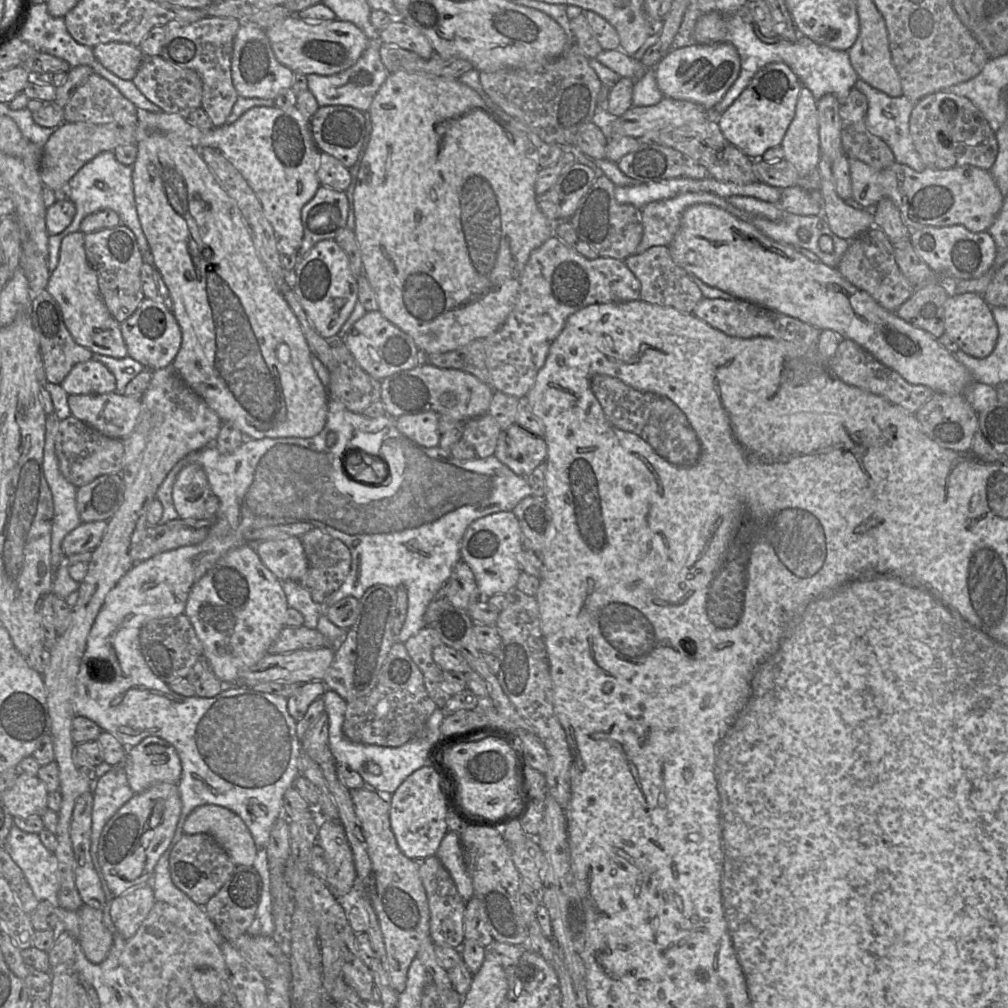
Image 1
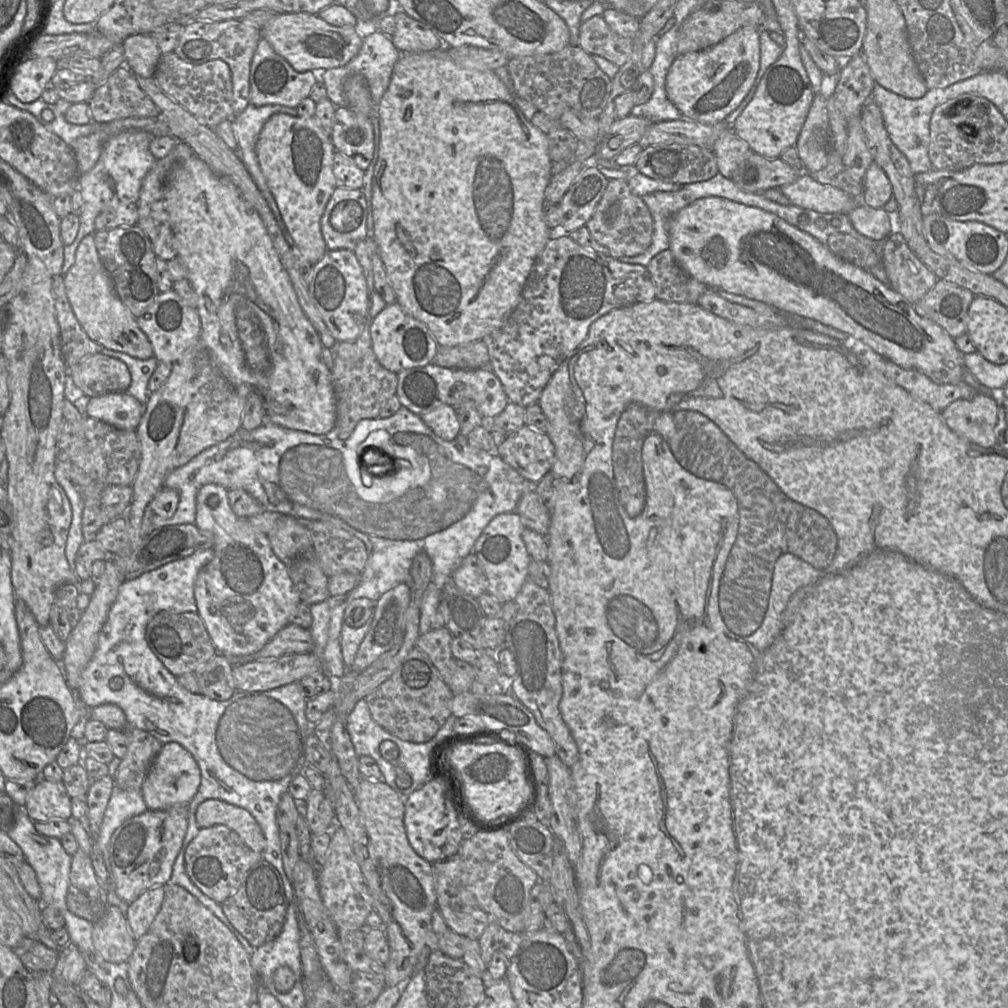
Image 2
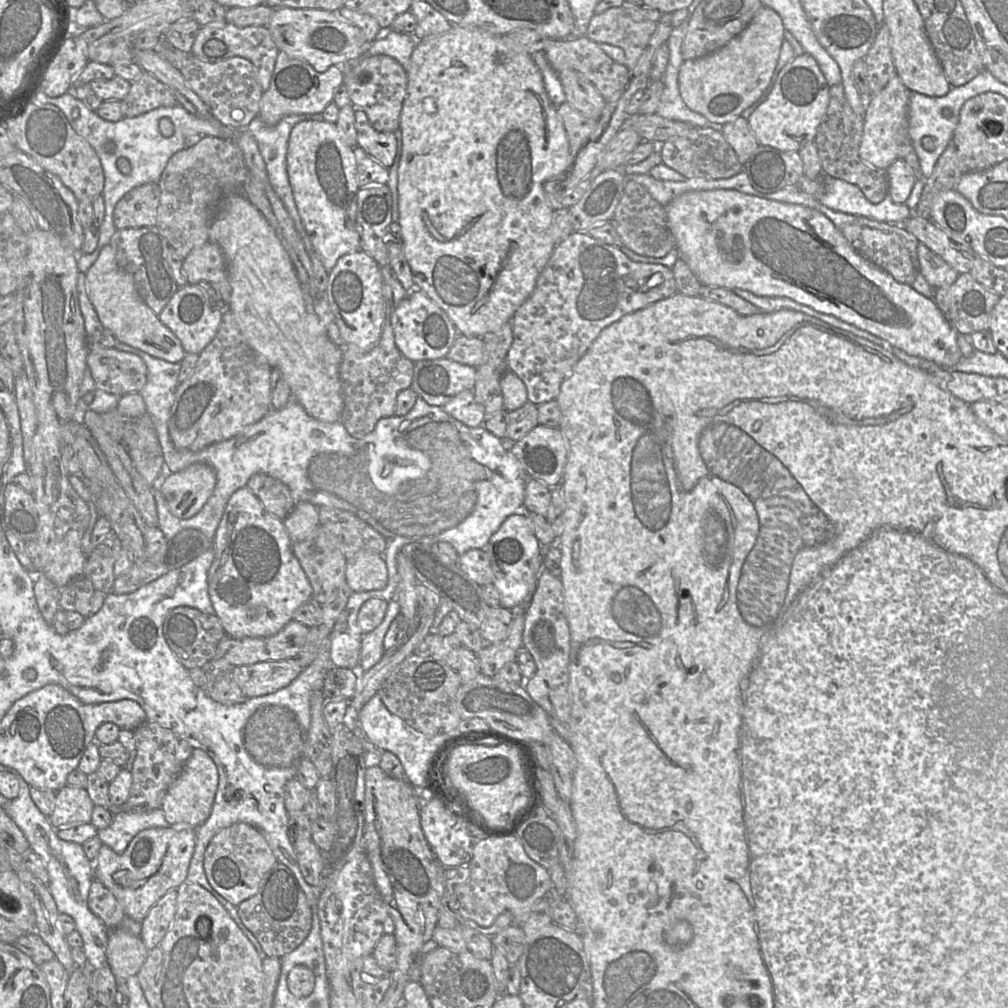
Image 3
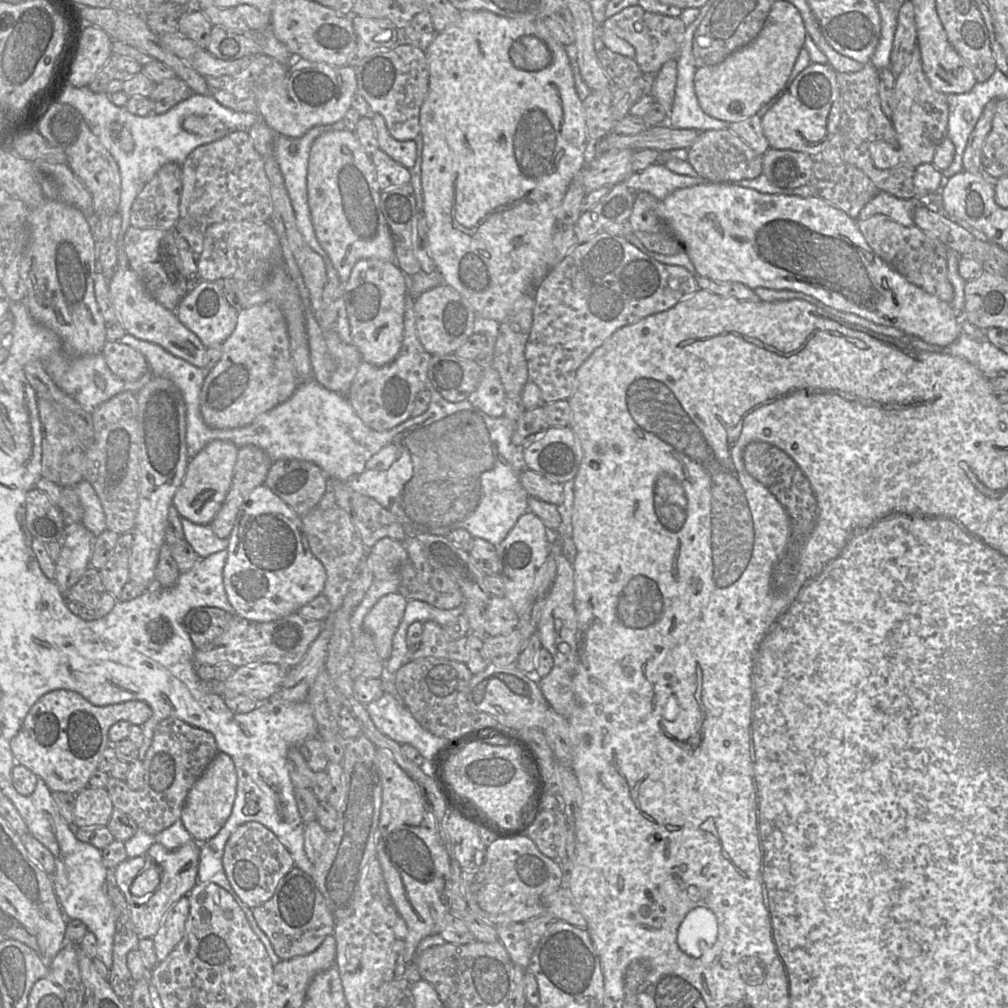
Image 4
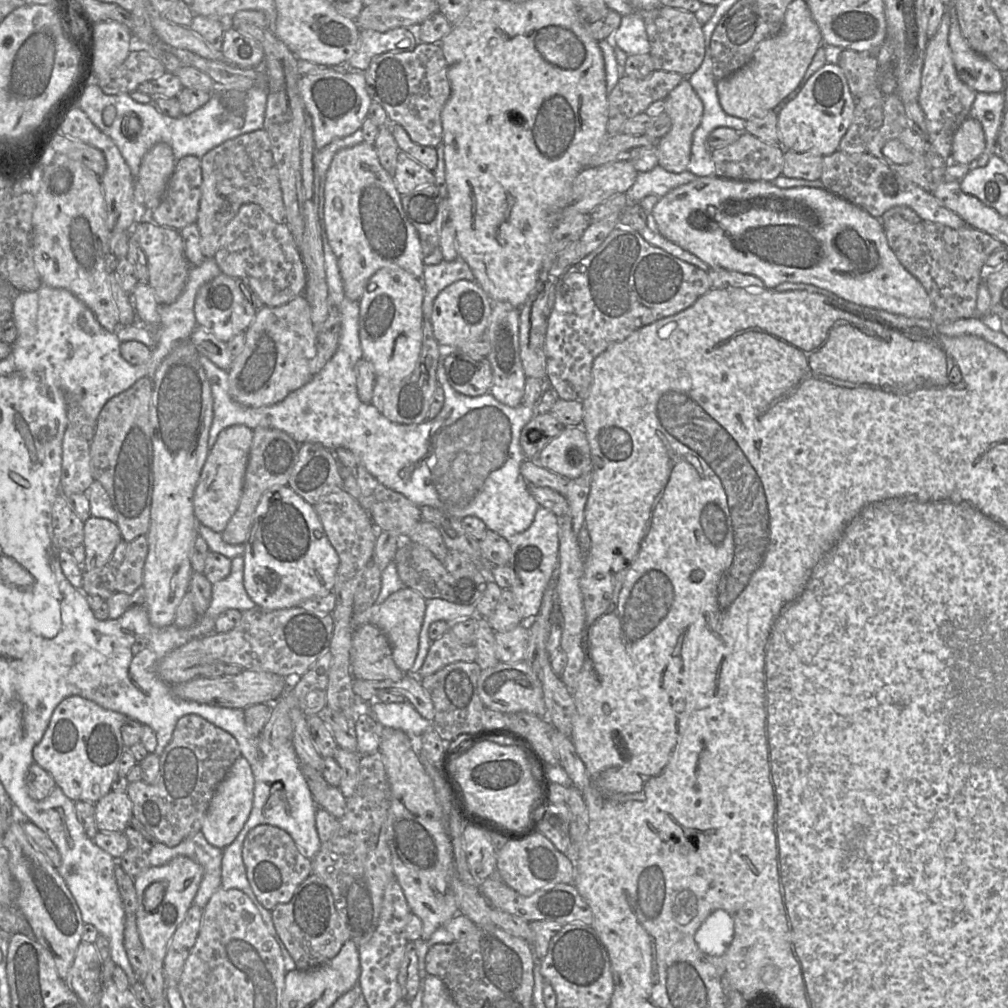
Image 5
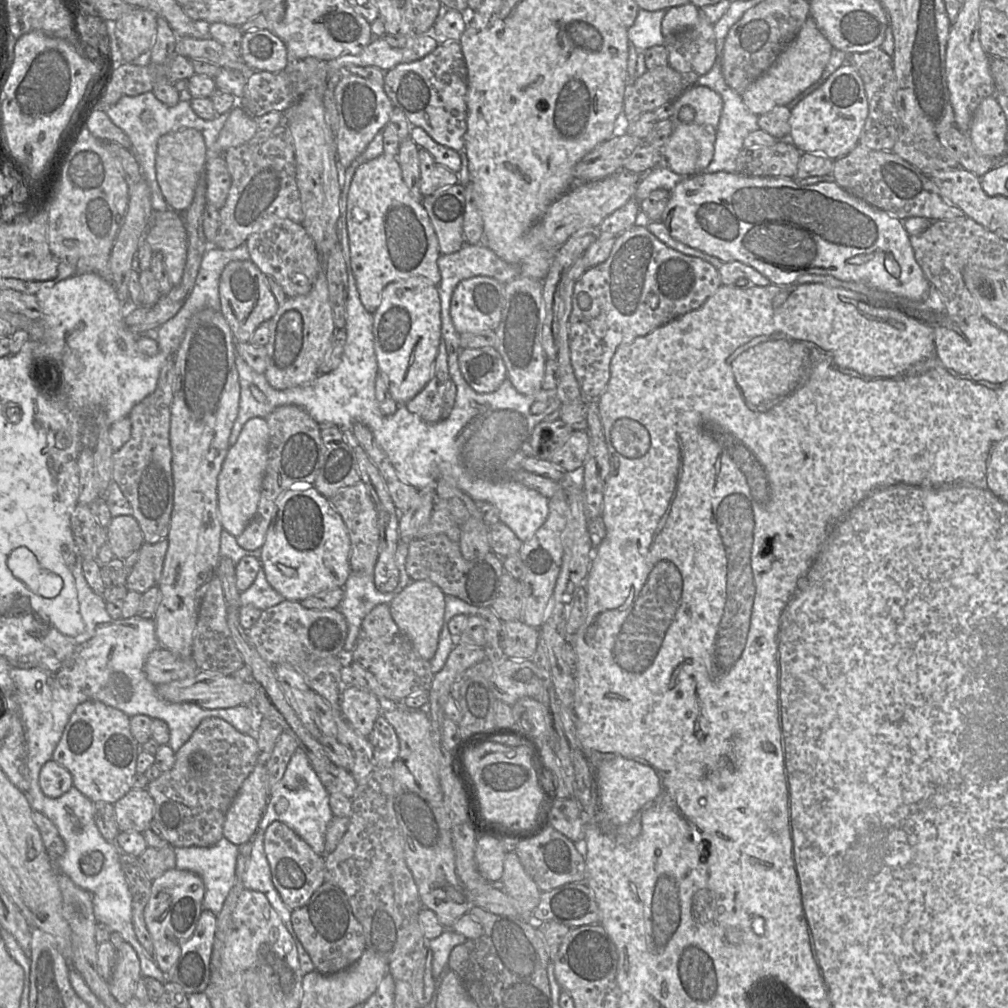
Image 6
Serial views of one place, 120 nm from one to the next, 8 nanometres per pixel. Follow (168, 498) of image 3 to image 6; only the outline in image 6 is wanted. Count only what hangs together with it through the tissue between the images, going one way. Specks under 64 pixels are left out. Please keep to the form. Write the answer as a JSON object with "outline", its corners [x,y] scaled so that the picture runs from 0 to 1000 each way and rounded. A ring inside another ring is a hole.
{"outline":[[[253,414],[247,416],[241,423],[235,438],[226,445],[216,472],[216,509],[221,526],[235,533],[237,532],[249,515],[252,513],[258,494],[260,476],[263,470],[266,456],[267,424],[264,415]]]}

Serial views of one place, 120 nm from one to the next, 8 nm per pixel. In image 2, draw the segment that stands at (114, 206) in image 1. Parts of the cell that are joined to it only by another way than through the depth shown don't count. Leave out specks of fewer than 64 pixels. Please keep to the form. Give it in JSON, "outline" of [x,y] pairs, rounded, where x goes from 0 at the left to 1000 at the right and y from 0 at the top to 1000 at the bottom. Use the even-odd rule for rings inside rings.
{"outline":[[[126,129],[111,135],[102,146],[95,163],[86,172],[78,175],[77,189],[81,195],[78,209],[79,224],[74,239],[63,246],[62,273],[72,263],[79,239],[93,229],[92,218],[98,209],[107,203],[136,201],[141,181],[155,160],[149,150],[149,143],[153,137],[149,132],[137,129]]]}

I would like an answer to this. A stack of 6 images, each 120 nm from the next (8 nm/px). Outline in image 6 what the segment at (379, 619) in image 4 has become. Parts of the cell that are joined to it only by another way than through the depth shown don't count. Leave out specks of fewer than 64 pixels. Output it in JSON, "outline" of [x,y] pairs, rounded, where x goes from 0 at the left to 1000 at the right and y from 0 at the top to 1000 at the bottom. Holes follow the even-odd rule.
{"outline":[[[408,576],[385,600],[390,616],[407,634],[414,649],[422,655],[430,653],[440,621],[441,590],[438,585],[426,576]]]}

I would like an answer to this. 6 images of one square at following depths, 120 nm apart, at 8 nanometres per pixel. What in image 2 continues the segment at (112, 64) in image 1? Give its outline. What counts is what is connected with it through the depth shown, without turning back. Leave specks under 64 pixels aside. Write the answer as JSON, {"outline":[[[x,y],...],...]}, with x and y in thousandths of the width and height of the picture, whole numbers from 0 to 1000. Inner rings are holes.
{"outline":[[[135,34],[120,41],[124,65],[139,77],[152,76],[159,57],[162,55],[150,34]]]}

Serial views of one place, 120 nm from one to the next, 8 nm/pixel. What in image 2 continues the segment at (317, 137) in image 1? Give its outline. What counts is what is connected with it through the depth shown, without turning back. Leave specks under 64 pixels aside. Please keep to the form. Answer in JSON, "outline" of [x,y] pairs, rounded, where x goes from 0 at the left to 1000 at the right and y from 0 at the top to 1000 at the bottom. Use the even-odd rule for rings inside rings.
{"outline":[[[334,106],[326,133],[335,152],[347,156],[360,169],[368,164],[373,142],[370,124],[364,115],[347,107]]]}

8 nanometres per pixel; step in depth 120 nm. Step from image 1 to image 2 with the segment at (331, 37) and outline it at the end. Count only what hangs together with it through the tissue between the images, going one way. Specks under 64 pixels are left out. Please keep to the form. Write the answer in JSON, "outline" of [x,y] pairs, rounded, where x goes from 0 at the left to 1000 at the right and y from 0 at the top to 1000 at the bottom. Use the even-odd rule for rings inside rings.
{"outline":[[[278,13],[260,29],[260,37],[294,70],[325,69],[347,62],[357,51],[362,36],[350,26],[330,26],[314,14]]]}

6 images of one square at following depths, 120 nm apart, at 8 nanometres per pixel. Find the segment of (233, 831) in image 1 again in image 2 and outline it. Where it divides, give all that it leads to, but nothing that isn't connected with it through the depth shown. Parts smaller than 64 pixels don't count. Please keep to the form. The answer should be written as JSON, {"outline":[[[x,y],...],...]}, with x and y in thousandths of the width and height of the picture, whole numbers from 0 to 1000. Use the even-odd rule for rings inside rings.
{"outline":[[[217,793],[200,796],[194,804],[198,821],[222,818],[233,824],[251,844],[261,846],[263,831],[253,812],[243,803]]]}

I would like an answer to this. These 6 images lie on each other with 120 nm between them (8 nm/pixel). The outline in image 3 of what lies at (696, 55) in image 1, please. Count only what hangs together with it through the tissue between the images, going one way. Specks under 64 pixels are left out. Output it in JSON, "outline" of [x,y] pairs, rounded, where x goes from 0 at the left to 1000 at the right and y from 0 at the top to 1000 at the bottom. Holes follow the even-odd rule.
{"outline":[[[757,7],[741,27],[715,49],[693,59],[680,60],[673,75],[674,91],[680,104],[702,120],[717,125],[735,116],[737,110],[751,101],[771,75],[775,47],[780,30],[773,14],[763,7]]]}

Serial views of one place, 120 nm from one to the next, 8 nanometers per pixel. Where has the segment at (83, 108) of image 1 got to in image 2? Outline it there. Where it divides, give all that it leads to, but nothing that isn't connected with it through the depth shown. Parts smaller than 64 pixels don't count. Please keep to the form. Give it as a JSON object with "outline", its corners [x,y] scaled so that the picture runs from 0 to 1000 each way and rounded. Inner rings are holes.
{"outline":[[[118,66],[96,85],[86,101],[91,121],[102,122],[129,116],[155,116],[158,108],[138,86],[137,77],[125,66]]]}

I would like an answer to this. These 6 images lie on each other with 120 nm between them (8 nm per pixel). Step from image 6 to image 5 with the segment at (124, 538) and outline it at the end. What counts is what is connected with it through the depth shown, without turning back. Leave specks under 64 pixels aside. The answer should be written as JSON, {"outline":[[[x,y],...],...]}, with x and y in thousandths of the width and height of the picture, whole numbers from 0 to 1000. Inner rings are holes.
{"outline":[[[89,513],[83,518],[84,555],[82,569],[105,561],[121,532],[115,518],[103,514]]]}

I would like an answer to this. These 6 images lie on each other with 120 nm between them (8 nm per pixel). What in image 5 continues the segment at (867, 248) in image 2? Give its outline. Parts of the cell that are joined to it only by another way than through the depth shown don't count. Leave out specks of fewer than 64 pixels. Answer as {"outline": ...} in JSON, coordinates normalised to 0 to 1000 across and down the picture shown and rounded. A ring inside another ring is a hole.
{"outline":[[[887,213],[874,217],[882,245],[897,264],[917,285],[926,302],[926,322],[967,314],[969,293],[979,272],[979,256],[995,242],[986,235],[956,223],[951,227],[925,221],[904,222]]]}

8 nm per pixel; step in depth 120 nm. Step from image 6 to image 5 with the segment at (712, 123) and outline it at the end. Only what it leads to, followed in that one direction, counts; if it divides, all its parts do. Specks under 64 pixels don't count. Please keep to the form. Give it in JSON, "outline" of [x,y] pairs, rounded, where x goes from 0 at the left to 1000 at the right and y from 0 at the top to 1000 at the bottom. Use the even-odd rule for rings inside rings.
{"outline":[[[682,78],[677,79],[659,101],[660,111],[666,118],[666,128],[652,142],[653,164],[664,171],[677,172],[682,170],[686,157],[688,134],[696,119],[697,103]]]}

